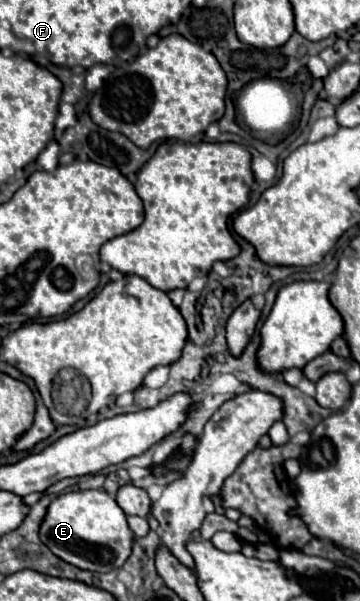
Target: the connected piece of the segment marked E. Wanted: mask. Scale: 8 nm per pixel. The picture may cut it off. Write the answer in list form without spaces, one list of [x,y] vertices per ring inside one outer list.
[[[77,490],[57,496],[47,508],[39,538],[67,564],[91,572],[111,572],[121,568],[129,558],[133,544],[133,532],[127,526],[125,512],[105,490]]]

